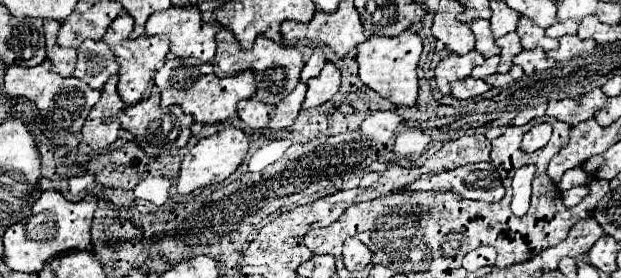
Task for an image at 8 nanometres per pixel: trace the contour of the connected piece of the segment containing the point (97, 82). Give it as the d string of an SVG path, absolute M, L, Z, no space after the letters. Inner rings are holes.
M86 40L78 48L78 60L74 68L74 76L84 80L90 88L102 90L106 80L118 74L118 62L108 44L102 40Z

